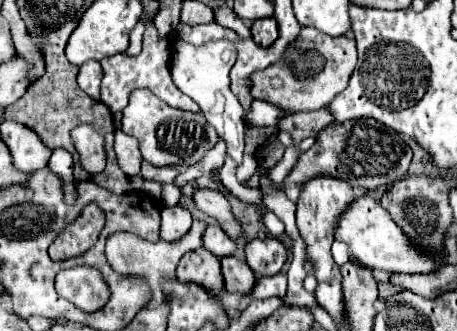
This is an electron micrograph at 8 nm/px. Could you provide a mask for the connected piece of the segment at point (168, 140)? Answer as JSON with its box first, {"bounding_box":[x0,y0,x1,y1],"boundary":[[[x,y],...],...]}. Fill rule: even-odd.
{"bounding_box":[121,90,217,166],"boundary":[[[135,90],[129,98],[127,108],[123,110],[121,130],[139,140],[139,150],[143,158],[155,166],[191,166],[197,164],[203,154],[217,142],[217,132],[203,120],[199,112],[183,112],[167,106],[155,94],[143,90]]]}

